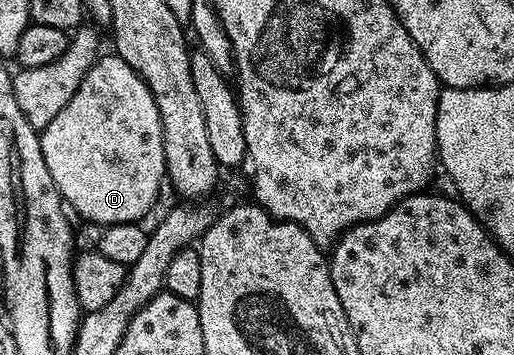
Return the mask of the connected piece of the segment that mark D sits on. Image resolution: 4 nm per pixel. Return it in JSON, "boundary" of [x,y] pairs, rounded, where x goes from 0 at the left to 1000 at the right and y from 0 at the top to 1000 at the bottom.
{"boundary":[[[226,152],[202,158],[198,155],[169,194],[161,231],[154,242],[154,254],[146,254],[138,287],[130,287],[130,299],[123,299],[123,310],[115,310],[115,321],[107,321],[107,332],[99,332],[99,344],[91,344],[91,355],[78,363],[84,456],[91,456],[91,479],[99,479],[99,501],[107,513],[111,544],[119,552],[121,566],[136,589],[142,583],[161,617],[175,620],[177,628],[189,631],[187,637],[257,631],[280,623],[280,608],[296,592],[298,572],[304,569],[305,549],[313,541],[313,515],[319,521],[325,507],[321,437],[317,434],[317,355],[309,332],[309,299],[302,299],[302,276],[282,239],[282,223],[263,197],[255,197],[255,186],[247,186],[247,175],[239,175],[235,158]]]}

